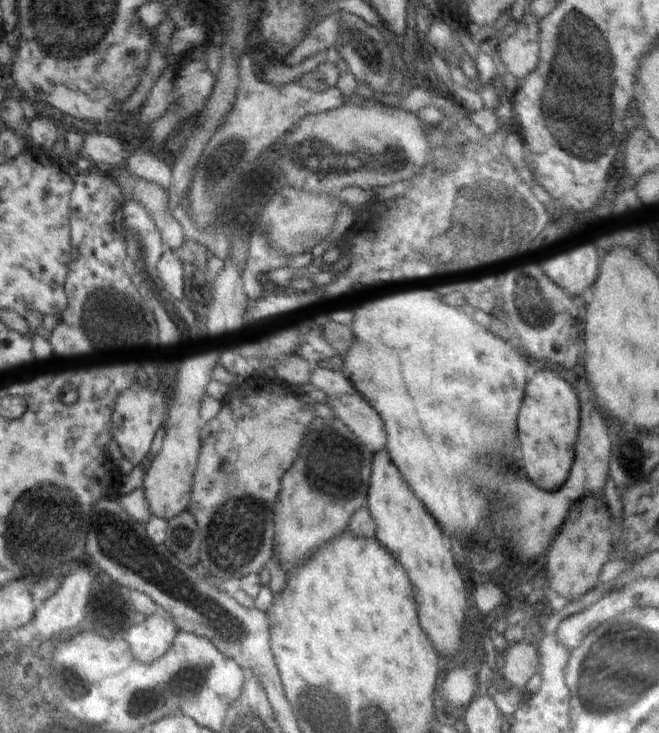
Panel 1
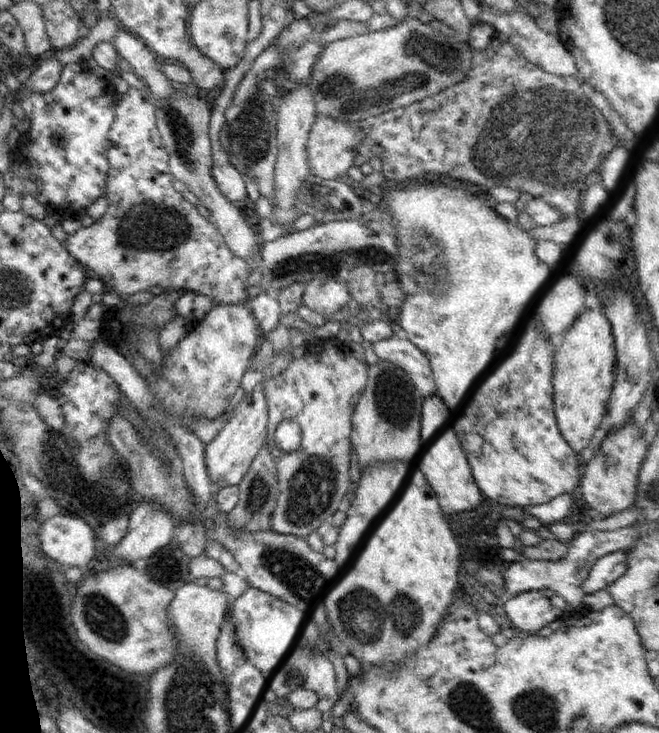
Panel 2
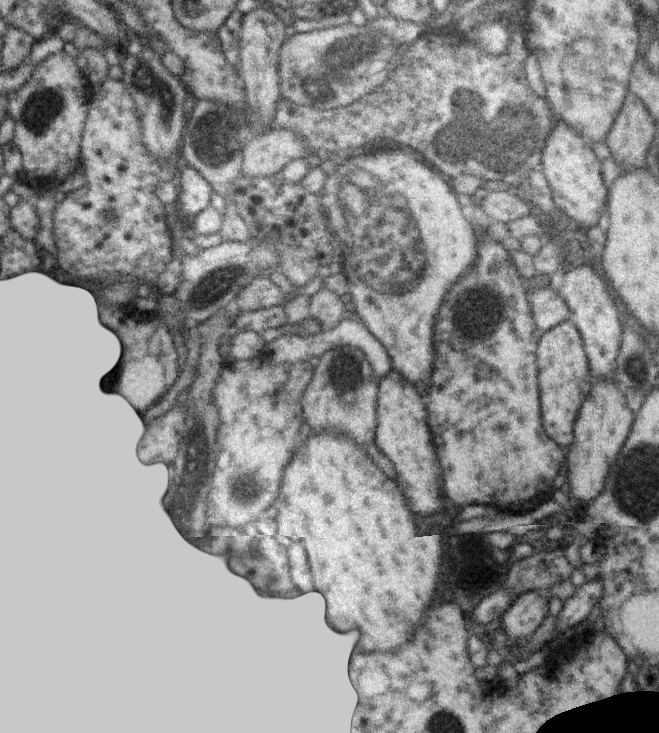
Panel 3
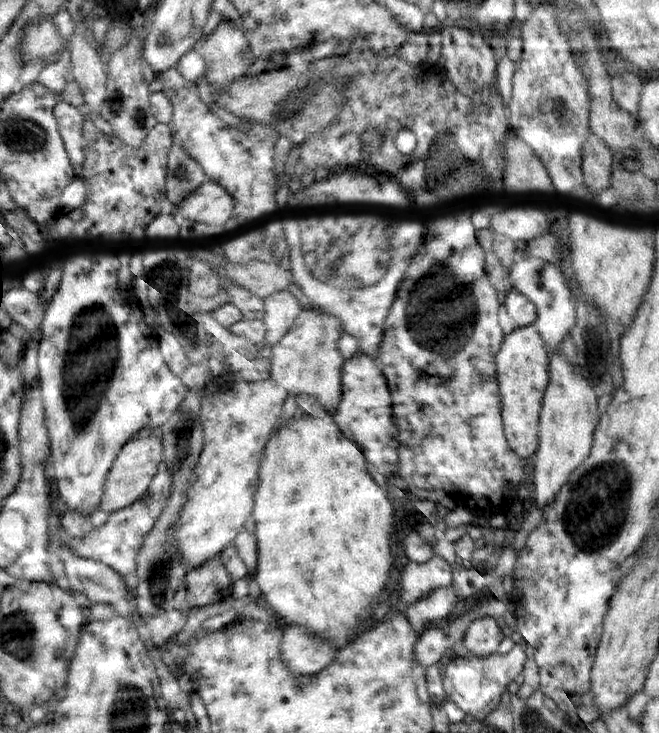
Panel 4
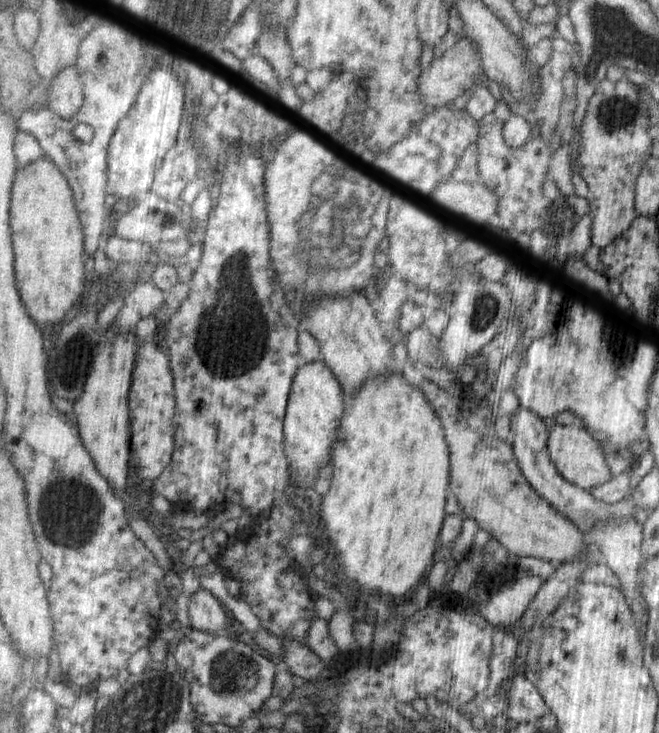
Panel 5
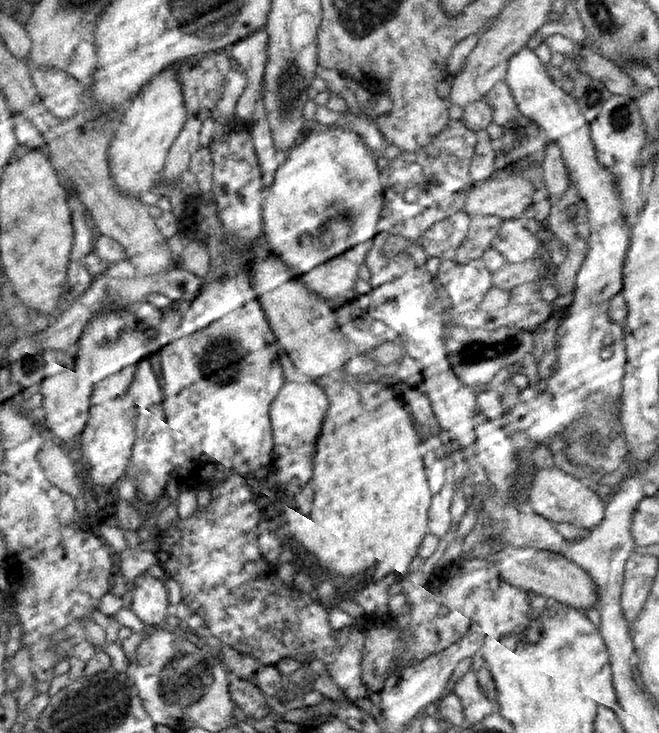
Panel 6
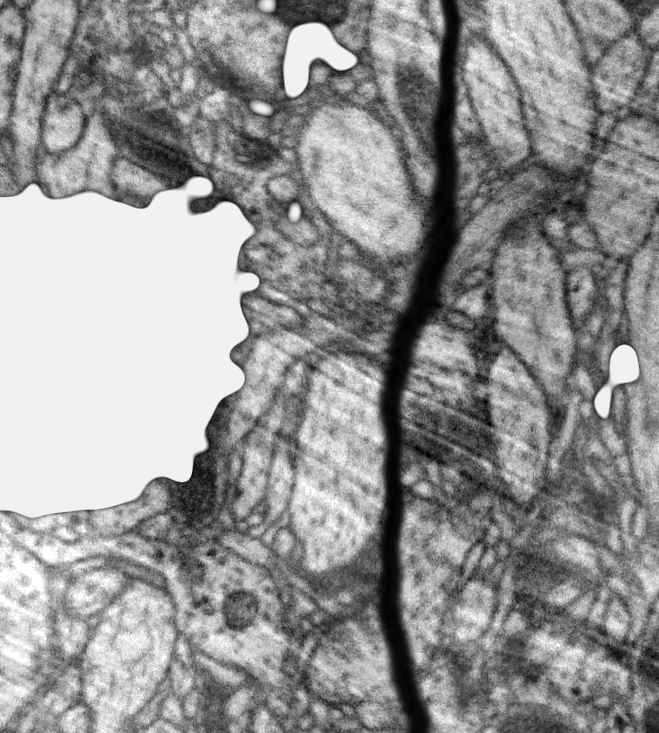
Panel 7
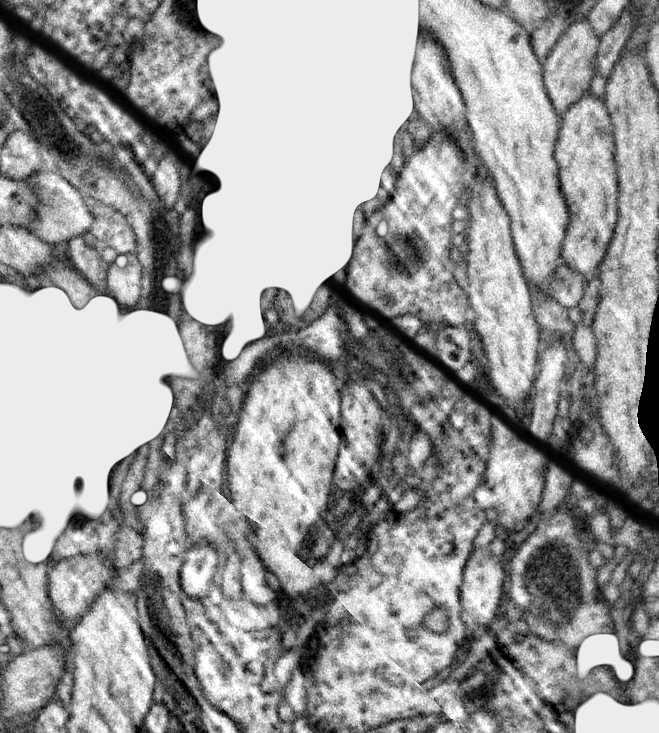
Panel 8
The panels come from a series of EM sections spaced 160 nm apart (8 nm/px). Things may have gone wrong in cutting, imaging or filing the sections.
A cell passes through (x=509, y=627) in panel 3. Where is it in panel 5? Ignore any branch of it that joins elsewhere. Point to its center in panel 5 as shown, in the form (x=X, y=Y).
(x=206, y=613)

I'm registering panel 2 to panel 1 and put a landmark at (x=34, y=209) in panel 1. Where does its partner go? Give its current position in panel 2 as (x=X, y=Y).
(x=73, y=117)

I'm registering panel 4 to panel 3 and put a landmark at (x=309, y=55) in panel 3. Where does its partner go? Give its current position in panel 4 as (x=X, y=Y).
(x=287, y=84)

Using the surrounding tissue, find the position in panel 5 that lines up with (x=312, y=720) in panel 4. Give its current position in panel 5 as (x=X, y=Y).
(x=392, y=706)

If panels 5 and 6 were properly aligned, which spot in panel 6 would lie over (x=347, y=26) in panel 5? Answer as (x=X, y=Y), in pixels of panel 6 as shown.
(x=357, y=31)

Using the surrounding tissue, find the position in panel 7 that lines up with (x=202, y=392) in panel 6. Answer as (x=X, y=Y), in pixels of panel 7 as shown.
(x=441, y=379)

